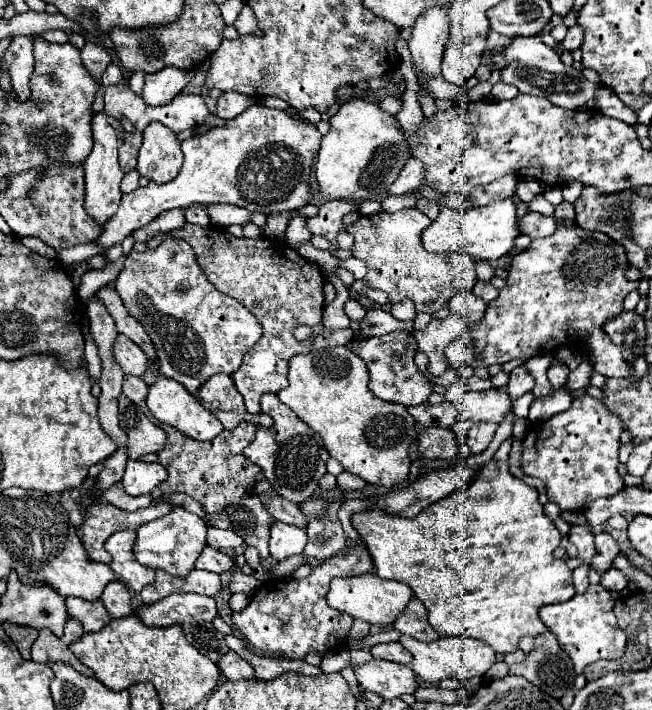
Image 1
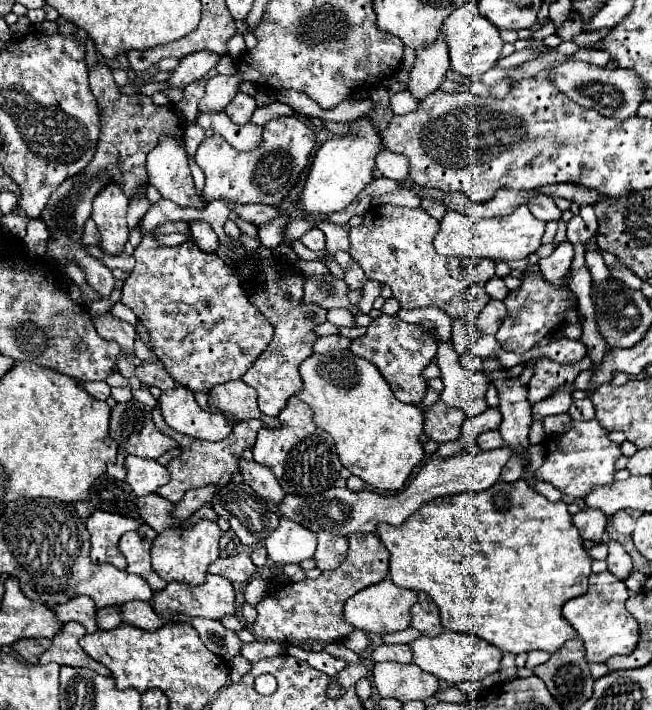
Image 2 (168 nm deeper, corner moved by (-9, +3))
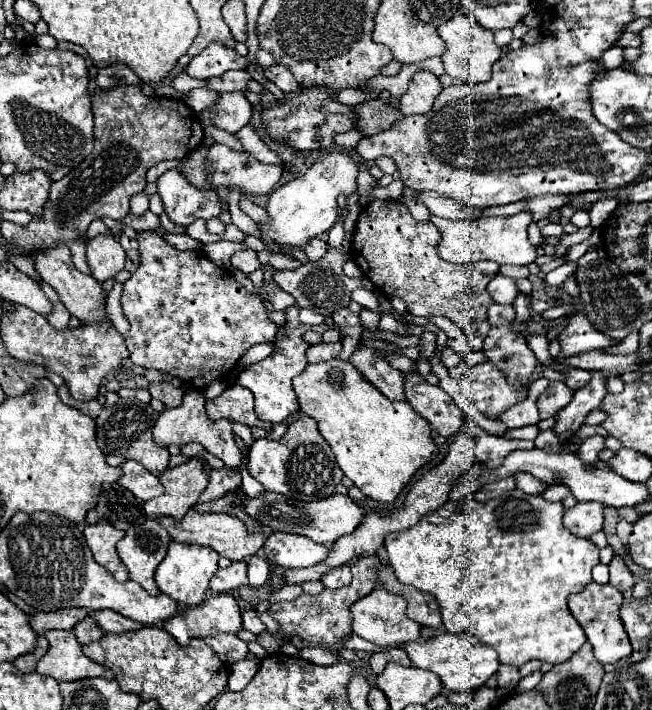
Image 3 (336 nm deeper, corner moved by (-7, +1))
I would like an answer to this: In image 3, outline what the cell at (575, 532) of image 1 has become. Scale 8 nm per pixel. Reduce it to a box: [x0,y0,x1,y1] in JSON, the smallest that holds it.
[565,501,603,537]

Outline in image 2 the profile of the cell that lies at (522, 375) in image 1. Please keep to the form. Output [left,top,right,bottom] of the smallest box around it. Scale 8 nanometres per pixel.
[527,357,591,403]

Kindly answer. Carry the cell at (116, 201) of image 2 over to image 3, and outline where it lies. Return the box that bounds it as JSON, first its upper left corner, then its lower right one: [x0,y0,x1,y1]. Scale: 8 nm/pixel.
[87,235,125,283]

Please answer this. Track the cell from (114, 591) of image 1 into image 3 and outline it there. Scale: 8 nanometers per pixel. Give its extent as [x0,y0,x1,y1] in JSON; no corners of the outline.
[73,617,103,645]

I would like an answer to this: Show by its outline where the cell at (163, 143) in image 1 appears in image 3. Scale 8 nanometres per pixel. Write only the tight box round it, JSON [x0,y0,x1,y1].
[157,169,221,227]

